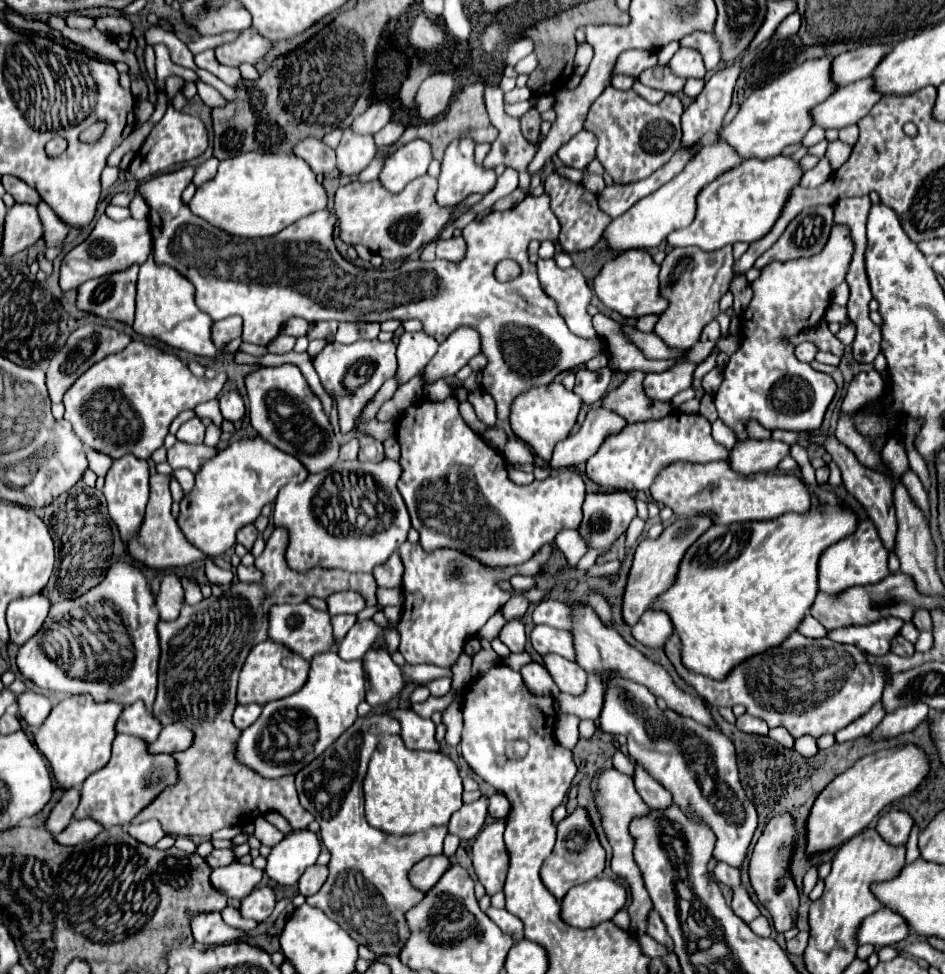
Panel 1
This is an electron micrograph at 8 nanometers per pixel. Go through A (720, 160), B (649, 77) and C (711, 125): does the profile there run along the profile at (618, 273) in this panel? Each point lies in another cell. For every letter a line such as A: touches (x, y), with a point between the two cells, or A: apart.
A: touches (628, 251)
B: apart
C: apart

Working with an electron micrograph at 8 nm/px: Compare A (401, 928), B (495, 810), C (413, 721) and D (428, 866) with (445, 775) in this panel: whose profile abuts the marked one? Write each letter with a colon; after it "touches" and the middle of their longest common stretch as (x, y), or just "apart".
A: touches (364, 799)
B: apart
C: touches (417, 749)
D: apart

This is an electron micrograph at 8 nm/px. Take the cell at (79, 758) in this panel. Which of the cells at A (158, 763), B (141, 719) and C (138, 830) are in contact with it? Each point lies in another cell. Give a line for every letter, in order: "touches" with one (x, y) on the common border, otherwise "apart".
A: touches (105, 764)
B: touches (118, 719)
C: apart

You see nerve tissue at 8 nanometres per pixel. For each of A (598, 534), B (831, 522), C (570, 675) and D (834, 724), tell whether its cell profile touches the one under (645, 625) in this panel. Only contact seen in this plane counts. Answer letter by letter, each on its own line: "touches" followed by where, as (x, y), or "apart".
A: apart
B: touches (668, 616)
C: apart
D: touches (667, 639)

